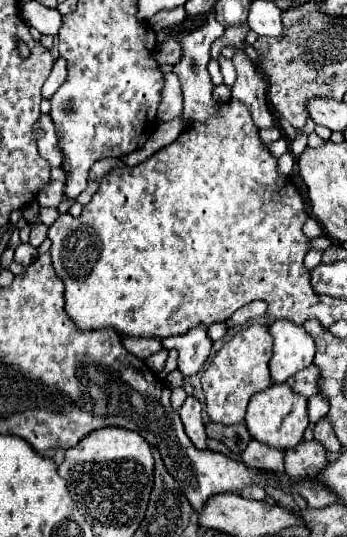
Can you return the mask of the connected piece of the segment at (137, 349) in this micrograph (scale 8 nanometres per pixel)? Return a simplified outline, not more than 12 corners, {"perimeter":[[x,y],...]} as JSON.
{"perimeter":[[122,338],[124,348],[140,360],[164,350],[160,340]]}

